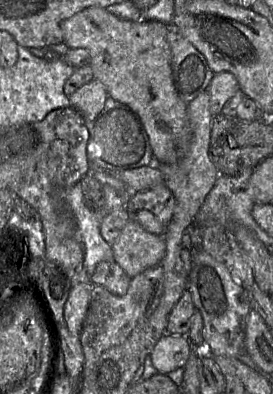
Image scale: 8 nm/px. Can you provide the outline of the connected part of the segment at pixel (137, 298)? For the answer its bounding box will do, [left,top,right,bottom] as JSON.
[79,264,163,376]

